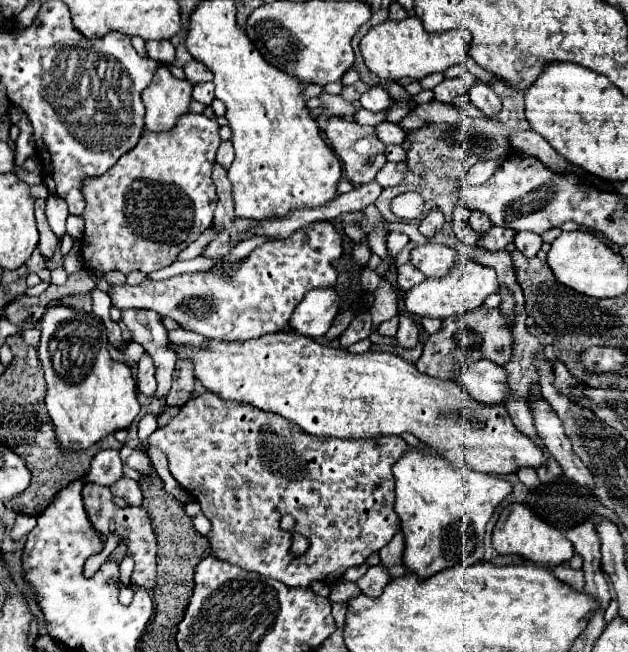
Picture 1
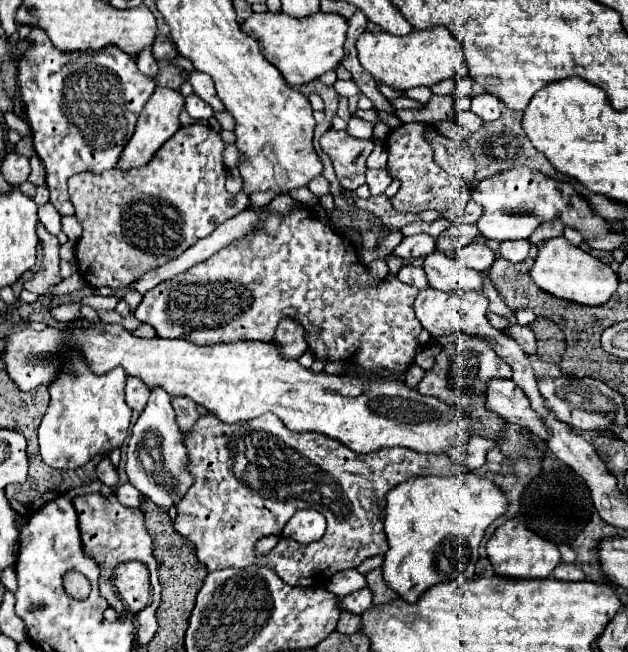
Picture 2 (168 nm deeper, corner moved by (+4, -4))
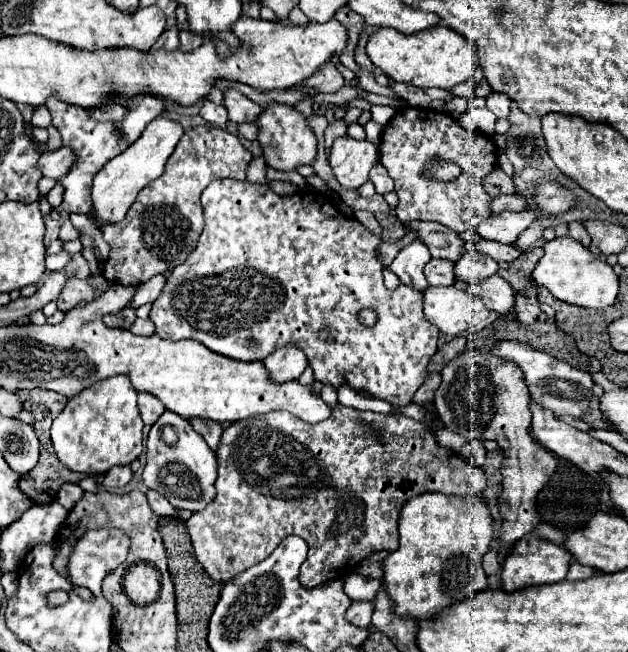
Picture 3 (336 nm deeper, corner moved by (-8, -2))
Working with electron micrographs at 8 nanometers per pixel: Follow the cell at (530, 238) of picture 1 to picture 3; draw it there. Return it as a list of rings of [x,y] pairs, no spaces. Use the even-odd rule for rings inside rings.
[[[476,241],[476,243],[466,243],[466,251],[478,251],[484,255],[490,255],[492,259],[500,261],[516,261],[520,259],[526,251],[518,249],[516,245],[500,245],[498,241]]]

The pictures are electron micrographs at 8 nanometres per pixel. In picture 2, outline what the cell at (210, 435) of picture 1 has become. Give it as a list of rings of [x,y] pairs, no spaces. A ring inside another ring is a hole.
[[[264,413],[256,419],[250,419],[246,423],[236,423],[236,425],[226,425],[226,423],[220,423],[214,415],[202,415],[198,421],[196,421],[196,427],[190,431],[190,433],[184,433],[184,443],[188,447],[188,457],[190,457],[190,471],[194,473],[194,485],[190,487],[188,495],[176,505],[176,519],[174,519],[174,529],[186,537],[188,541],[194,543],[196,547],[196,557],[200,559],[202,565],[206,565],[206,571],[216,571],[216,569],[226,569],[226,567],[248,567],[248,565],[270,565],[276,575],[282,579],[282,581],[288,581],[290,585],[298,585],[298,587],[324,587],[328,583],[328,579],[336,573],[336,571],[344,571],[344,569],[352,569],[352,567],[358,567],[364,559],[372,557],[372,555],[384,555],[388,551],[388,541],[386,541],[386,535],[384,535],[384,507],[386,507],[386,493],[390,489],[394,489],[396,485],[400,485],[402,481],[408,481],[412,477],[418,477],[418,475],[440,475],[440,477],[452,477],[452,475],[460,475],[460,473],[470,473],[470,469],[466,465],[460,465],[456,461],[452,461],[450,455],[446,453],[416,453],[416,451],[408,451],[408,449],[400,449],[400,447],[392,447],[392,449],[384,449],[384,451],[374,451],[372,455],[356,455],[354,451],[350,451],[348,447],[344,447],[344,443],[336,441],[332,443],[330,437],[326,435],[318,435],[318,433],[298,433],[298,431],[290,431],[288,427],[284,427],[284,423],[280,423],[280,419],[276,419],[276,415],[272,413]],[[300,509],[316,509],[320,511],[326,521],[328,521],[328,527],[326,527],[326,533],[320,541],[316,543],[310,543],[310,545],[302,545],[302,543],[296,543],[296,541],[288,541],[288,539],[282,539],[282,547],[276,547],[274,551],[268,551],[266,555],[258,555],[256,553],[256,541],[262,539],[262,537],[268,537],[268,535],[280,535],[286,521]]]

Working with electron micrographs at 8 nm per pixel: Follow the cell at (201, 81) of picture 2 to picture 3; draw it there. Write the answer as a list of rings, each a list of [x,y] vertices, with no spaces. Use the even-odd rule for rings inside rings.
[[[228,89],[224,91],[224,107],[228,109],[228,117],[234,123],[244,123],[244,121],[256,121],[258,113],[260,113],[260,105],[256,105],[254,101],[250,101],[248,97],[244,97],[240,91],[236,89]]]

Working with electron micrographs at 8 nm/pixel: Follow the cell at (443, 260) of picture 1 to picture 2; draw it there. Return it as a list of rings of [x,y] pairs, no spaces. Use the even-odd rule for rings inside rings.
[[[434,251],[424,259],[424,271],[434,289],[458,295],[466,291],[482,291],[482,275],[478,271],[468,271],[468,267],[460,267],[450,255]]]

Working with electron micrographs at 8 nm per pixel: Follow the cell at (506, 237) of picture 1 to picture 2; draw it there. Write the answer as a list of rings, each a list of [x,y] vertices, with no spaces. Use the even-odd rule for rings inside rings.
[[[470,243],[458,251],[456,259],[474,271],[488,271],[494,263],[494,251],[484,243]]]

